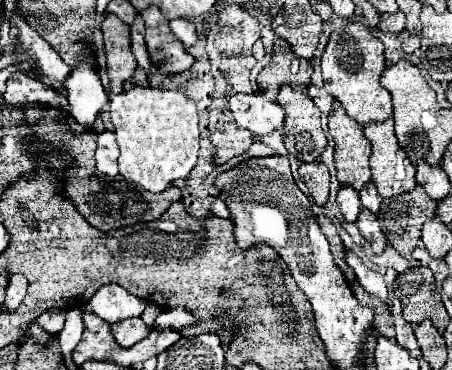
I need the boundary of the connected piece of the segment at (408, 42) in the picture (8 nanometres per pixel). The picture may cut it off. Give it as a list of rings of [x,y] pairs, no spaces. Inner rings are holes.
[[[402,31],[400,35],[398,35],[398,39],[400,39],[400,43],[402,43],[402,49],[410,55],[414,49],[418,49],[420,47],[420,37],[412,37],[412,35],[408,35],[406,31]]]

